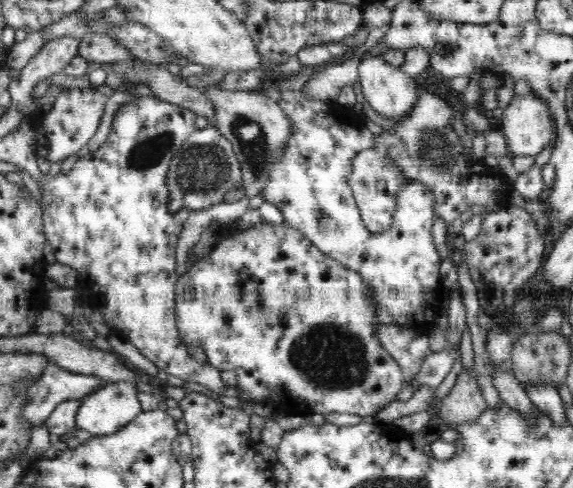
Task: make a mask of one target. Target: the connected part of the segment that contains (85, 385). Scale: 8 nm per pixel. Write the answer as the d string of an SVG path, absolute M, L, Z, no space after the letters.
M50 362L38 381L28 389L22 414L32 429L45 422L59 403L80 400L98 390L104 383L104 378L72 373Z

